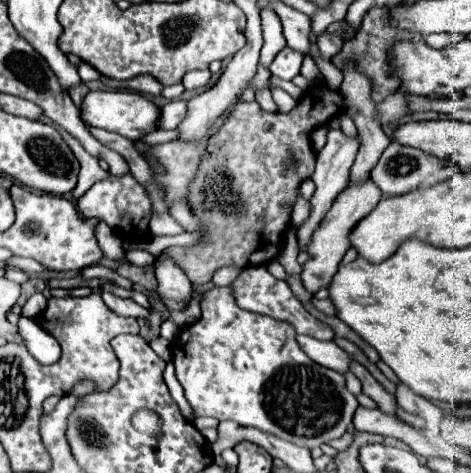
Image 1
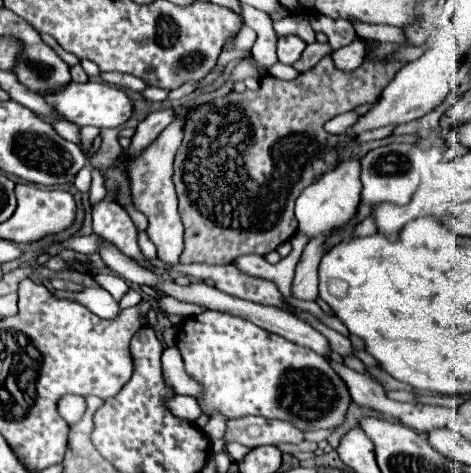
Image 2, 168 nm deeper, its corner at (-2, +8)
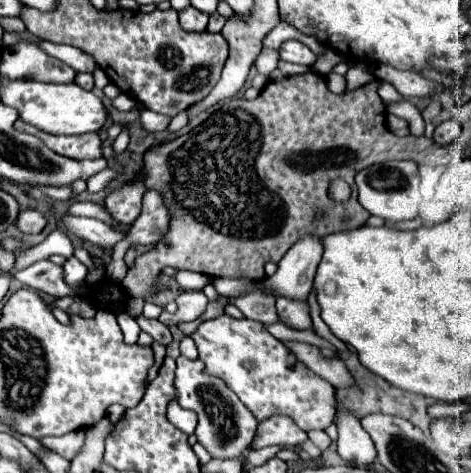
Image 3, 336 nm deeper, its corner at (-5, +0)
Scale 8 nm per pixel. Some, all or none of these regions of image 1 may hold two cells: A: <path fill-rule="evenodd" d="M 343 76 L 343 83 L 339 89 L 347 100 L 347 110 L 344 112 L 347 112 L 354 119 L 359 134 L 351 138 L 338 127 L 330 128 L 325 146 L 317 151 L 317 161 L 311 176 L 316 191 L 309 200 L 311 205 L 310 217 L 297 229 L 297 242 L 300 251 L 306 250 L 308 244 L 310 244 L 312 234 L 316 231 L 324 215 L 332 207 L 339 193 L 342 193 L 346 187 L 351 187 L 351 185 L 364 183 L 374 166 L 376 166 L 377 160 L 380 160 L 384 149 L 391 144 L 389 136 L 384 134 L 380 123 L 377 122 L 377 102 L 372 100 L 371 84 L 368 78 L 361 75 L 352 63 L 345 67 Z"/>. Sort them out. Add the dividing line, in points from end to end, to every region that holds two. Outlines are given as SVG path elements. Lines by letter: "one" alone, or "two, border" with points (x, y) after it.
A: two, border (358, 134), (360, 144), (349, 167), (346, 186)

